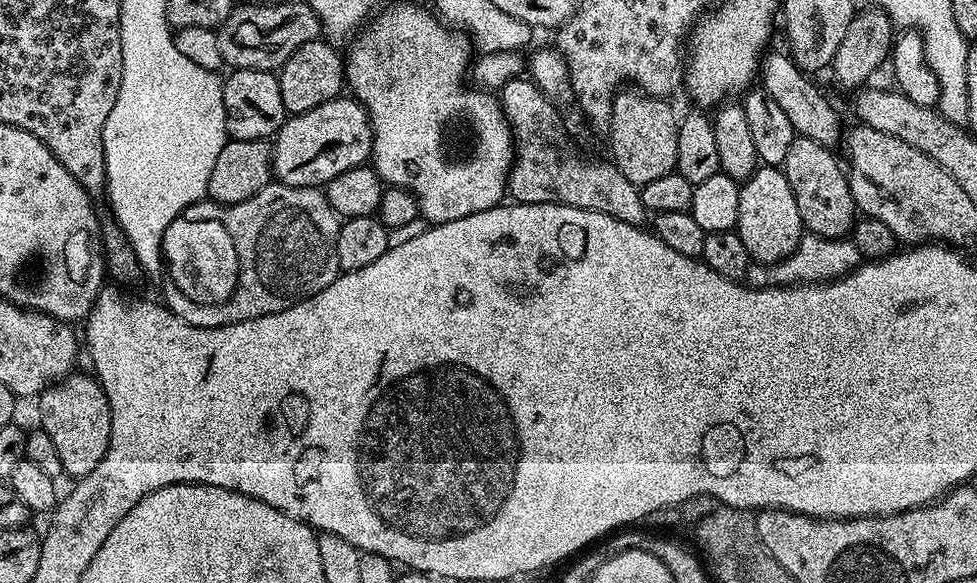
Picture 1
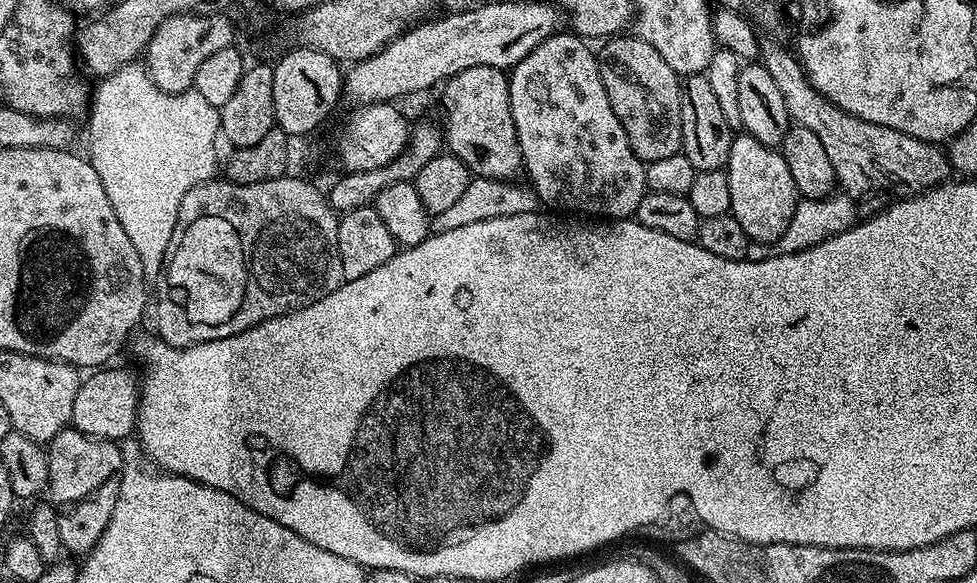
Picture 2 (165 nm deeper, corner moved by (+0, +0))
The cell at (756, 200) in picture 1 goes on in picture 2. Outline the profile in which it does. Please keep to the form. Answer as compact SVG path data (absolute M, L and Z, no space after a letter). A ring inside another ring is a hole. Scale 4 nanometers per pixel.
M737 135L730 146L726 171L730 182L730 214L746 230L749 241L772 244L782 237L798 203L794 178L790 178L790 166L786 166L783 151L758 142L753 136Z

